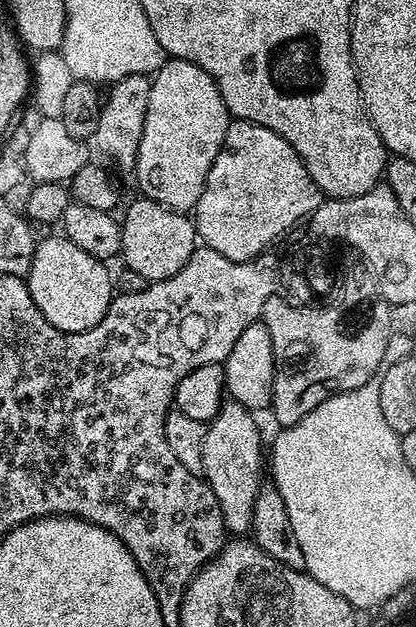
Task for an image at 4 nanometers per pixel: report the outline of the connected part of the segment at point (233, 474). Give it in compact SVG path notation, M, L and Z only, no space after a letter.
M228 400L216 417L207 423L208 431L202 446L203 477L214 496L220 501L224 529L229 535L244 536L252 529L254 500L262 488L260 477L266 474L266 446L260 443L253 411L242 404Z

